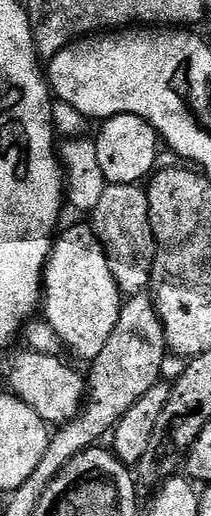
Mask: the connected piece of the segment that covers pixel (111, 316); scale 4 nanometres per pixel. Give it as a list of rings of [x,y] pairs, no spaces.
[[[88,223],[73,224],[52,241],[43,273],[43,316],[62,339],[64,347],[77,356],[97,356],[115,322],[119,322],[123,293],[109,265],[105,248]]]

